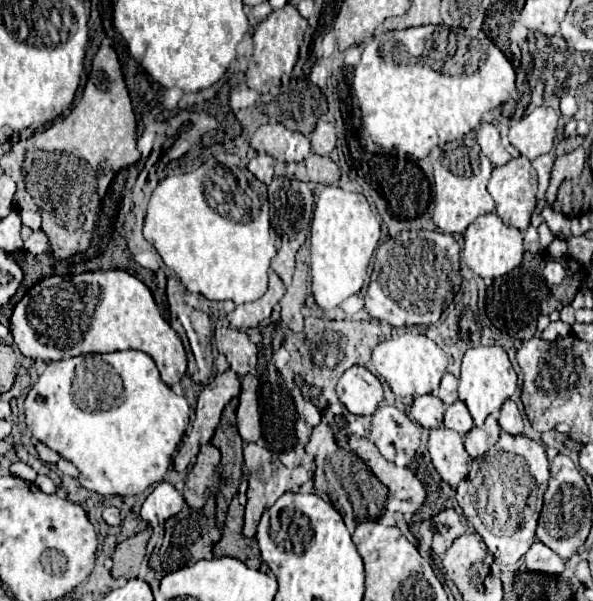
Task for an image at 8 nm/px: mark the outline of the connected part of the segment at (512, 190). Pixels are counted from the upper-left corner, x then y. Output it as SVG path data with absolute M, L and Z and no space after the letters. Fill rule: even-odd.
M515 157L509 163L505 163L503 167L495 167L487 189L495 199L497 215L503 219L503 223L525 231L529 227L529 219L531 219L531 215L535 211L535 203L537 203L537 199L535 199L535 195L537 195L537 171L533 169L531 161L523 159L523 157Z

